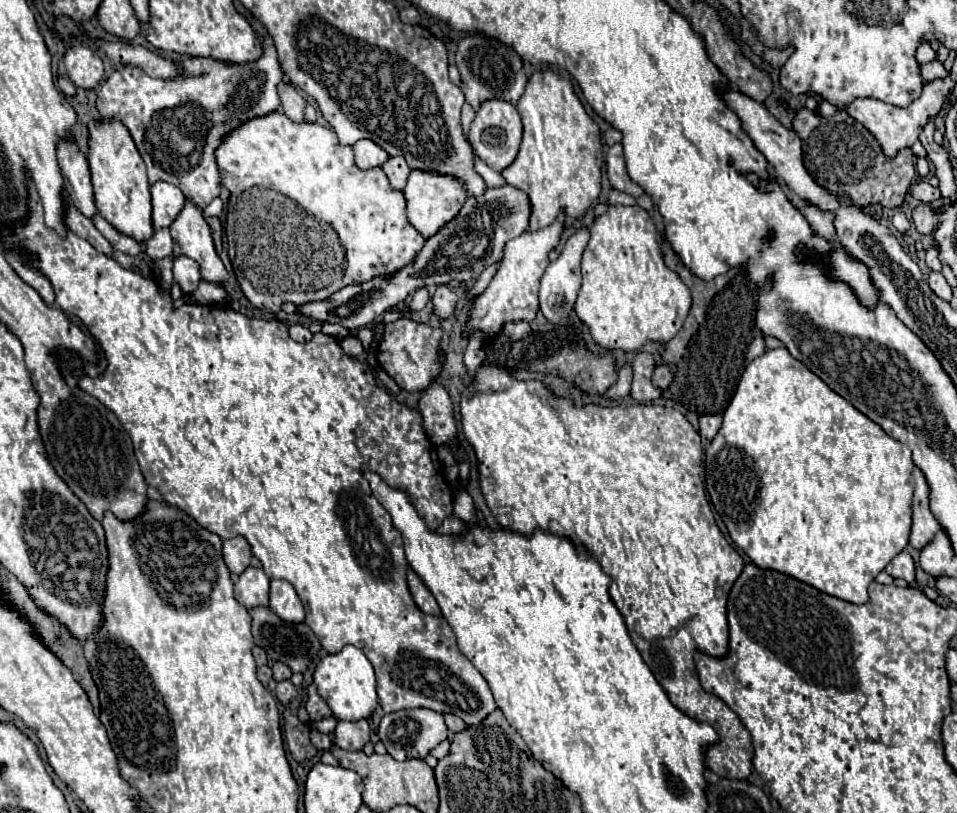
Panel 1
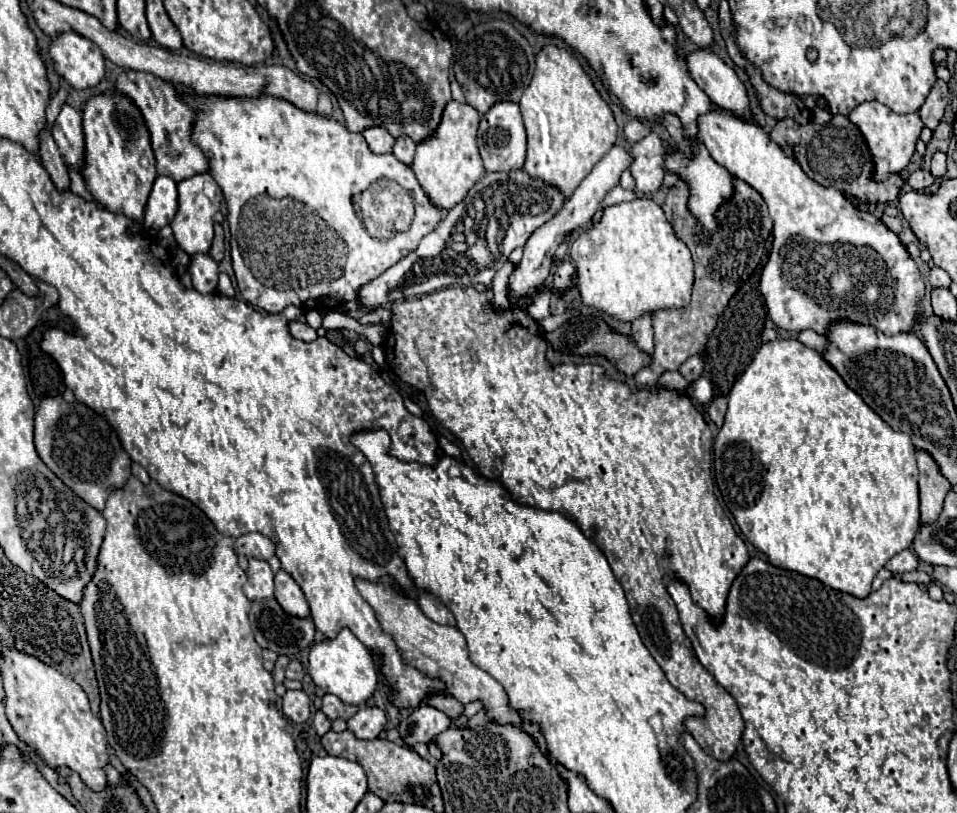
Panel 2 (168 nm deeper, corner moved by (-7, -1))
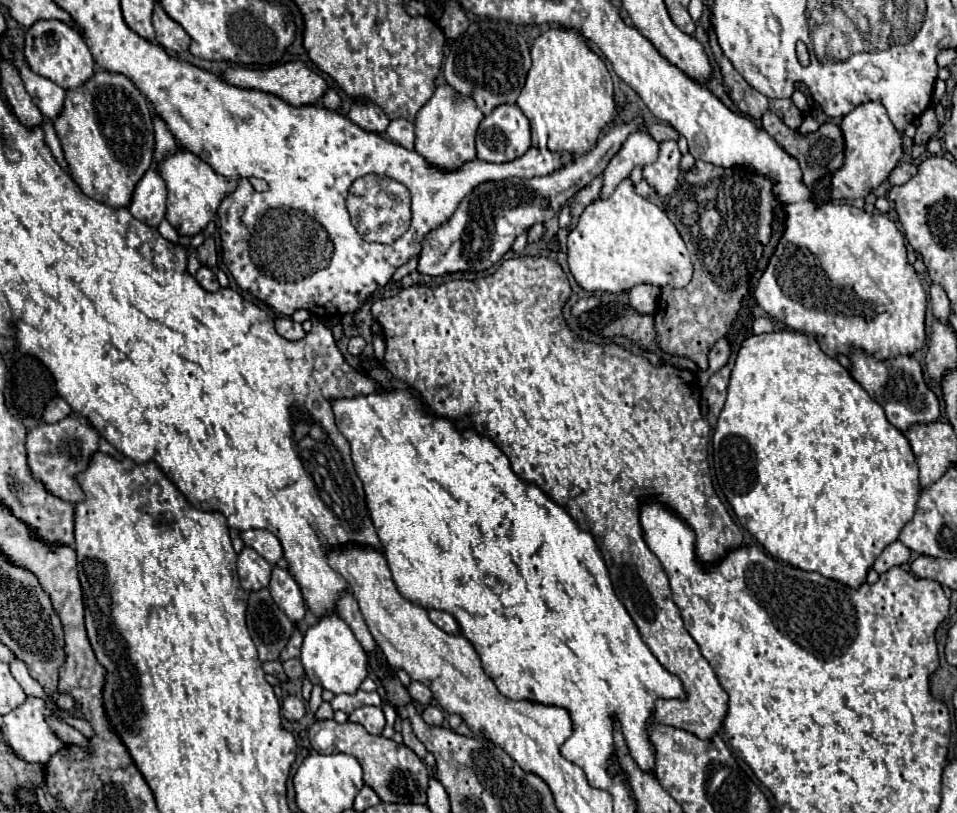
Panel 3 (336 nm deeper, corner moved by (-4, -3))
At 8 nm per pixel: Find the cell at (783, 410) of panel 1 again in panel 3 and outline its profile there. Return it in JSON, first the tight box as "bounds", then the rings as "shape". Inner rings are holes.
{"bounds":[712,330,920,588],"shape":[[[782,330],[782,332],[772,332],[762,336],[750,336],[750,340],[746,340],[746,344],[738,352],[738,358],[730,376],[728,398],[718,416],[712,448],[714,448],[712,452],[714,474],[728,504],[732,506],[734,514],[740,518],[740,524],[766,548],[766,552],[782,562],[788,562],[794,568],[800,568],[806,572],[818,572],[850,588],[860,588],[866,582],[868,570],[874,566],[876,558],[882,554],[886,546],[898,540],[900,530],[912,520],[916,512],[916,502],[920,496],[918,464],[906,436],[886,420],[882,406],[870,400],[870,396],[862,390],[862,386],[850,376],[850,372],[844,366],[840,366],[834,358],[826,356],[812,336],[808,338],[800,332]]]}

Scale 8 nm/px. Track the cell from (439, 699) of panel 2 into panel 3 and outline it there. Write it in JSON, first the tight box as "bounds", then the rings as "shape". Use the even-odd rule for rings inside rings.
{"bounds":[408,682,432,706],"shape":[[[412,682],[410,686],[408,686],[408,694],[410,694],[410,698],[414,700],[414,702],[418,702],[418,704],[422,704],[422,706],[428,706],[430,702],[432,702],[432,692],[430,692],[430,688],[426,688],[424,684],[420,684],[420,682]]]}

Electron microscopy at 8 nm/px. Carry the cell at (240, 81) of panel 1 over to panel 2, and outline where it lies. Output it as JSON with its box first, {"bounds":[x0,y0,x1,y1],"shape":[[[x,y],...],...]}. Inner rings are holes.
{"bounds":[115,70,207,182],"shape":[[[127,70],[117,78],[115,88],[117,92],[127,94],[139,106],[145,118],[145,124],[151,132],[151,146],[157,158],[157,174],[169,176],[175,182],[179,182],[193,174],[207,172],[207,160],[203,152],[191,142],[191,128],[195,122],[195,112],[183,100],[177,98],[177,90],[173,84],[163,82],[161,78],[147,72]]]}

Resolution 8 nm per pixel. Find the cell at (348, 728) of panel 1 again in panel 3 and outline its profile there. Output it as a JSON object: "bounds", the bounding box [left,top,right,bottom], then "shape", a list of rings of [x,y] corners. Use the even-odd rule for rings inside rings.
{"bounds":[348,706,386,734],"shape":[[[362,706],[362,708],[354,710],[348,716],[348,720],[362,724],[370,734],[382,734],[384,724],[386,724],[382,708],[376,708],[376,706]]]}

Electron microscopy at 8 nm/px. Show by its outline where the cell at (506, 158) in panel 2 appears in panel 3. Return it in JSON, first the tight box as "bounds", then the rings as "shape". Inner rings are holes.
{"bounds":[476,104,530,164],"shape":[[[502,104],[488,114],[476,134],[478,160],[502,164],[524,156],[530,148],[530,124],[516,104]]]}

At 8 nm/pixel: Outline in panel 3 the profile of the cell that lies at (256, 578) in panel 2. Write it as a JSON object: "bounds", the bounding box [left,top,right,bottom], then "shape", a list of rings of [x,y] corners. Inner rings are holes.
{"bounds":[238,548,272,592],"shape":[[[244,548],[238,556],[238,576],[246,592],[258,592],[262,588],[268,588],[270,572],[272,566],[252,548]]]}

